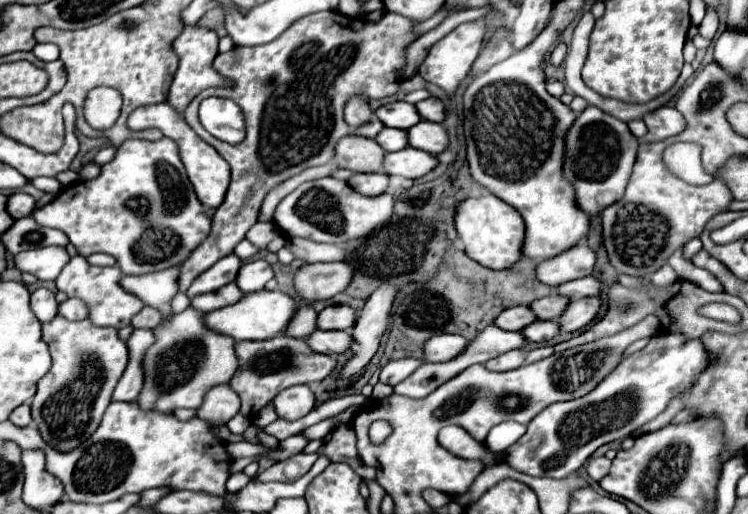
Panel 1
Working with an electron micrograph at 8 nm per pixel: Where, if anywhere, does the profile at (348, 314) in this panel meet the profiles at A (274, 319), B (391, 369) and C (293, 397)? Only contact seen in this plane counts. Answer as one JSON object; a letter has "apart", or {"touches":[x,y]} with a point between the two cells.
{"A":"apart","B":"apart","C":"apart"}

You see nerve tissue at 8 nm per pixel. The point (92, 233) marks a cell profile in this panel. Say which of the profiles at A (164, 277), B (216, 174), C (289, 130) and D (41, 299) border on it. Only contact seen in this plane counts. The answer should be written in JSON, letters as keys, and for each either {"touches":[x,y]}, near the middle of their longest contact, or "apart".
{"A":{"touches":[150,272]},"B":{"touches":[185,170]},"C":{"touches":[199,244]},"D":"apart"}

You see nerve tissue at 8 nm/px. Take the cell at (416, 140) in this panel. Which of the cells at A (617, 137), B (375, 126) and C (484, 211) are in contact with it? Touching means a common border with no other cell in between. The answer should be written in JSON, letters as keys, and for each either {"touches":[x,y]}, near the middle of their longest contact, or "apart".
{"A":"apart","B":"apart","C":"apart"}

